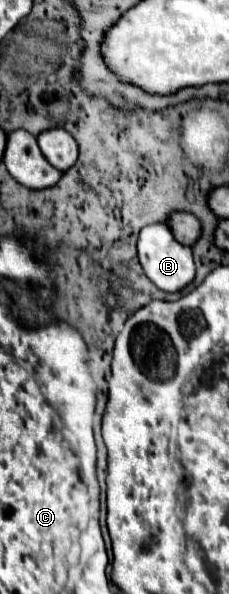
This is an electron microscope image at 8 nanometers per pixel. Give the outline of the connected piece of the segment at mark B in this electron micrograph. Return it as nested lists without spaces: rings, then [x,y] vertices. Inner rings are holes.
[[[154,223],[154,225],[148,225],[140,231],[140,237],[138,237],[138,259],[140,259],[140,265],[146,273],[146,277],[162,291],[166,293],[174,293],[174,291],[180,291],[184,289],[186,285],[190,285],[194,281],[194,273],[196,273],[196,267],[194,267],[194,261],[192,261],[192,251],[190,247],[186,245],[180,245],[172,231],[164,225],[164,223]]]

